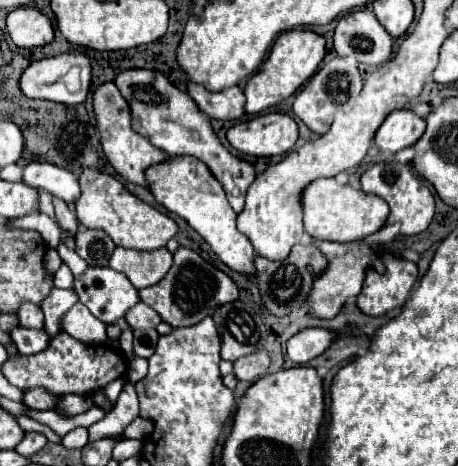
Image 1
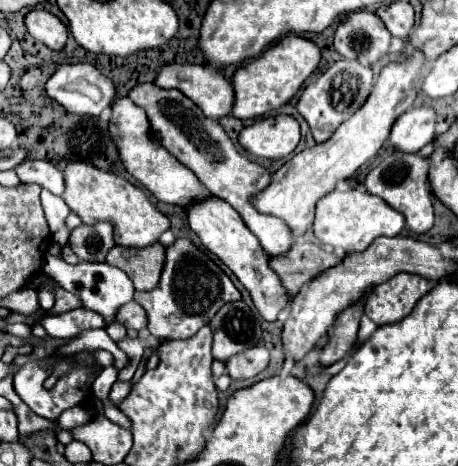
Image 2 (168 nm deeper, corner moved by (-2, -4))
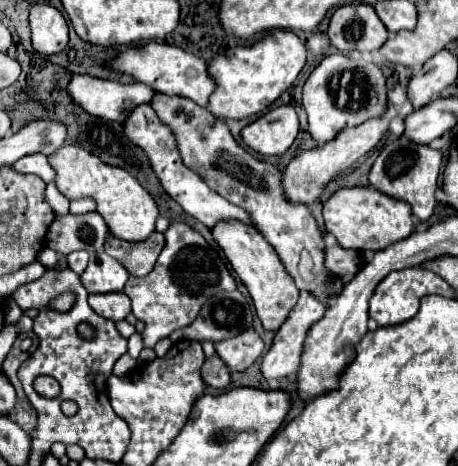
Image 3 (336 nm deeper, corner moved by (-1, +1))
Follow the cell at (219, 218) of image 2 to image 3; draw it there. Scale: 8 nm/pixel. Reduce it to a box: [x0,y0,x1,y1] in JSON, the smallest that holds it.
[211,219,299,331]

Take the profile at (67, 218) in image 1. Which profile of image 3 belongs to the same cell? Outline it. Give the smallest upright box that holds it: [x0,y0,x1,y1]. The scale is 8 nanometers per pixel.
[67,251,89,275]

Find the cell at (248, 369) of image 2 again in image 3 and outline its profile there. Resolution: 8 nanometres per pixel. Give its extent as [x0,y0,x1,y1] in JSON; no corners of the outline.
[215,331,263,371]

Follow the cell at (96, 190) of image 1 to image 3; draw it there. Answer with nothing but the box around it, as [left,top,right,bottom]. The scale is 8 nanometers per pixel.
[49,145,159,241]

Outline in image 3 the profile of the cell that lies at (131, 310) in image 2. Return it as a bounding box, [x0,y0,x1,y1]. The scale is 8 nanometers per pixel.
[89,293,131,321]

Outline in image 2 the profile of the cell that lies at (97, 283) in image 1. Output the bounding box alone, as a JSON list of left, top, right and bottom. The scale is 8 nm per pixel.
[42,254,134,324]

